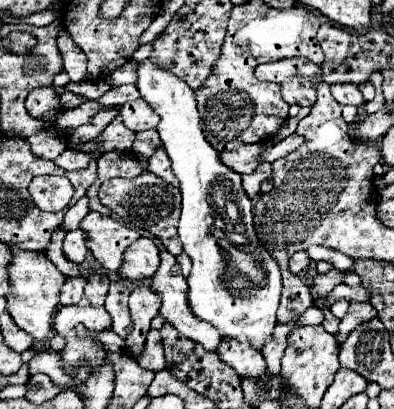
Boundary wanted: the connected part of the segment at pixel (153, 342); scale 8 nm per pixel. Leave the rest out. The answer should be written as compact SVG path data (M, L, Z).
M150 331L146 337L146 349L138 357L138 365L144 369L150 369L154 373L166 369L166 359L164 359L164 349L162 349L162 337L160 331Z

